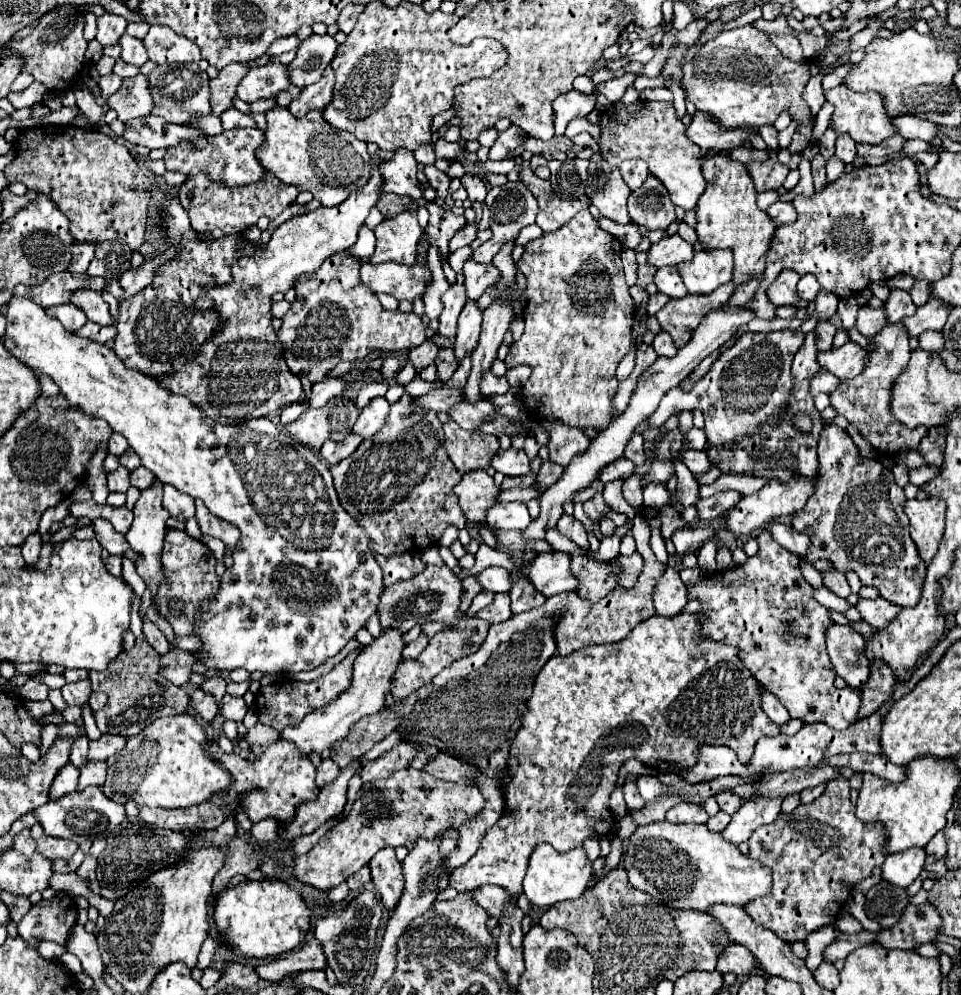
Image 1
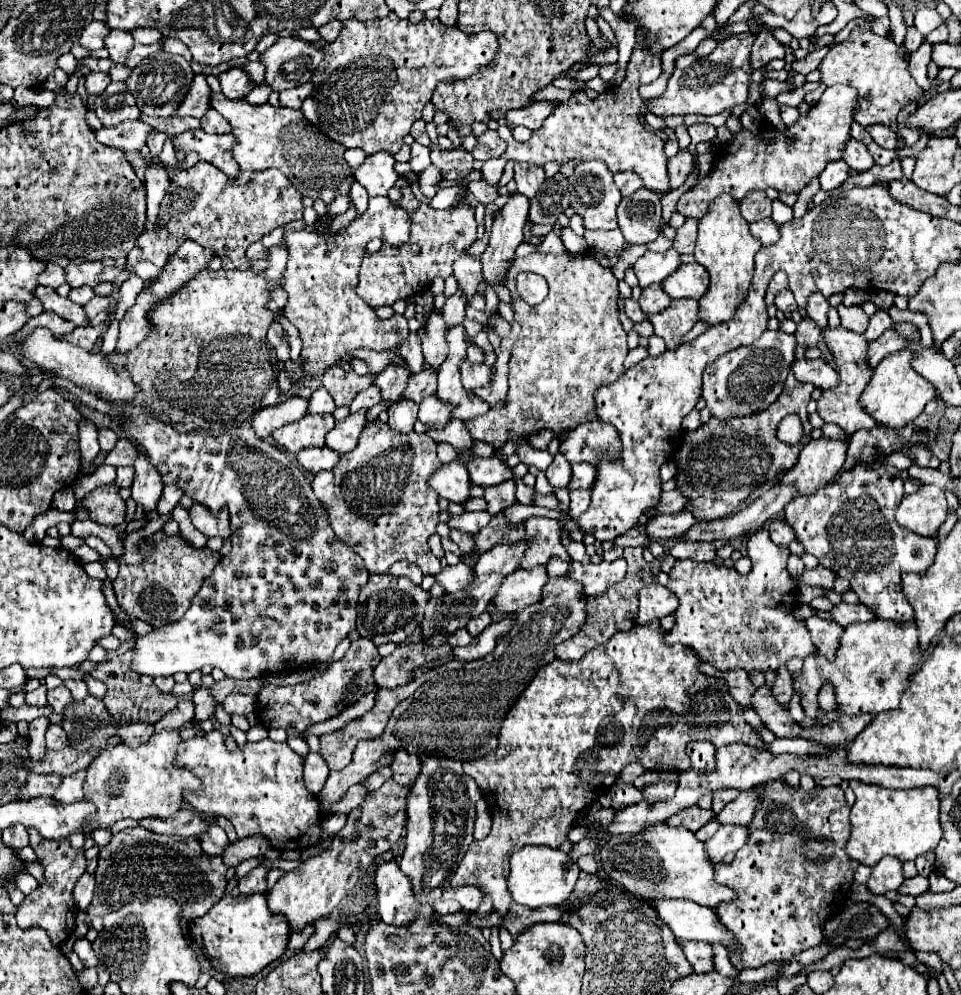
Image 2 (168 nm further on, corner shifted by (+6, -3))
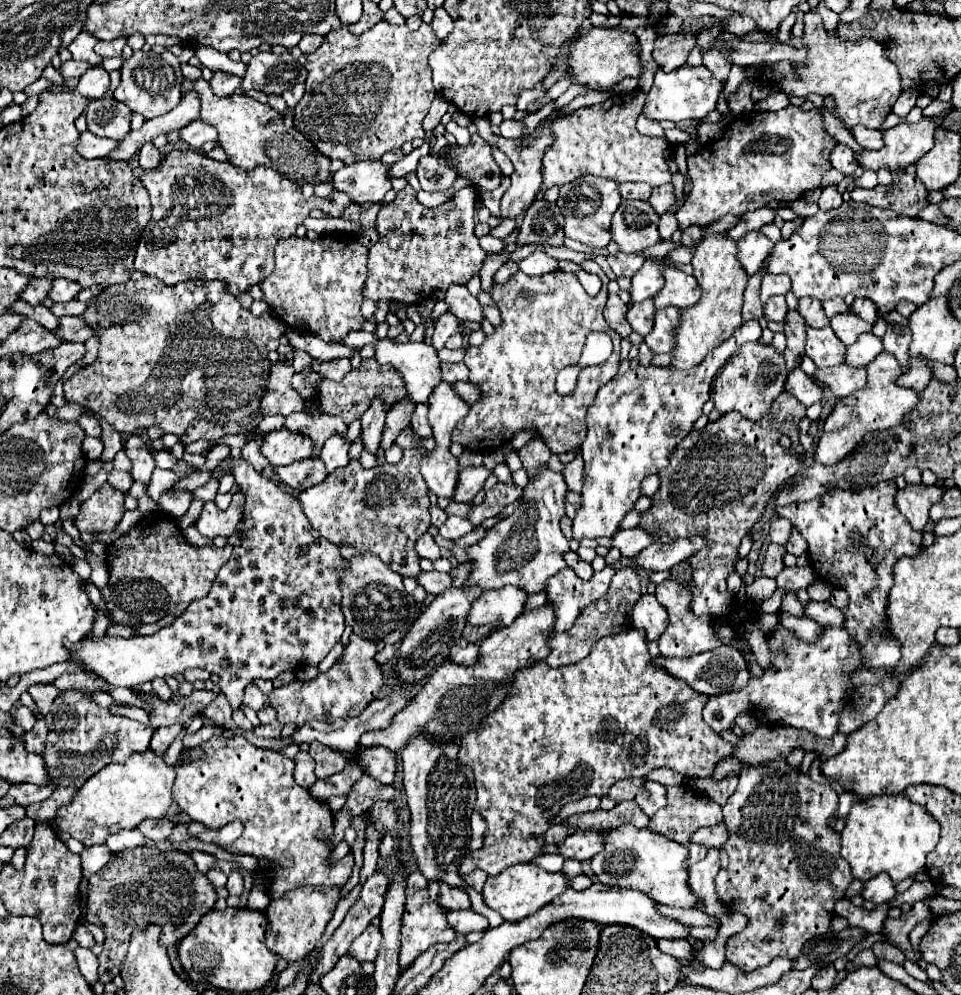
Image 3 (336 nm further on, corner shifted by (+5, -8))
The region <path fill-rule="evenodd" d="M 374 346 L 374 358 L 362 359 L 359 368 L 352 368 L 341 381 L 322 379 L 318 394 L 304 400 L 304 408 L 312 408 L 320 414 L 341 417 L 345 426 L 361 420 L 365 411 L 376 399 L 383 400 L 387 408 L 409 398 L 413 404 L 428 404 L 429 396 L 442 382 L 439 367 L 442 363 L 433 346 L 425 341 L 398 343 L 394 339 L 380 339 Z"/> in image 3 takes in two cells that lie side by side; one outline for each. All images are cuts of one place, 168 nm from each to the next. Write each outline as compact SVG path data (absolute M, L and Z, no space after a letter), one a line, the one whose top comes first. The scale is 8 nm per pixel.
M380 339L374 346L374 358L377 364L389 365L394 372L401 376L402 384L405 385L406 398L409 398L413 404L428 404L429 396L435 390L437 385L442 382L439 367L442 363L437 352L434 352L433 346L425 341L408 341L408 343L398 343L394 339Z
M365 358L359 368L352 368L341 381L322 379L318 394L310 400L304 400L304 408L312 408L324 415L341 417L345 426L351 426L351 423L361 420L376 399L383 400L387 408L393 408L399 401L406 399L405 385L402 384L401 376L389 365L377 364L375 358Z

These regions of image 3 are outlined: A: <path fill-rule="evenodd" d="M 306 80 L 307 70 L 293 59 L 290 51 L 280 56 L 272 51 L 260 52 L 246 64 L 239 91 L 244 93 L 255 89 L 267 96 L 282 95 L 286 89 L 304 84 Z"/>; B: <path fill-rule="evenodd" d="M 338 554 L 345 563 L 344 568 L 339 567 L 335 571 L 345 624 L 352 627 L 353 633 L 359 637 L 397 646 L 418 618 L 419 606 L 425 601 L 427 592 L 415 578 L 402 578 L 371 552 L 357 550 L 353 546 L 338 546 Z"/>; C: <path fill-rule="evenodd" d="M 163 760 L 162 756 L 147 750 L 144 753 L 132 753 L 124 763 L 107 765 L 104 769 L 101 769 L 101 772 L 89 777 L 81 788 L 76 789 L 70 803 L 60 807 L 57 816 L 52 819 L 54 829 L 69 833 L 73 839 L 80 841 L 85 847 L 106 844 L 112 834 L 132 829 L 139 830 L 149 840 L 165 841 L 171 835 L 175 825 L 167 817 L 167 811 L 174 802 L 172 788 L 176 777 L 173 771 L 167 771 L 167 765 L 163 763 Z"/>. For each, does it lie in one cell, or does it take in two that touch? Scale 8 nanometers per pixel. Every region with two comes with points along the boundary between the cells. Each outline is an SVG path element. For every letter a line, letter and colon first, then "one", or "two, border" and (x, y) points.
A: one
B: two, border (402, 578), (401, 583), (404, 590), (418, 606)
C: two, border (166, 817), (147, 817), (136, 828)

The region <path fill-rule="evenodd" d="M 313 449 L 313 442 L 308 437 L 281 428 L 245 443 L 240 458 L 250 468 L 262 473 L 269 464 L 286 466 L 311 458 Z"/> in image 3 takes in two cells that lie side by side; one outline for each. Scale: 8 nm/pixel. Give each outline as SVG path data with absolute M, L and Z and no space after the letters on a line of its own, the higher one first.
M278 429L264 435L260 451L272 466L286 466L304 459L311 458L314 445L311 439Z
M264 436L257 437L252 441L245 443L245 446L241 449L241 457L250 468L255 469L258 473L262 473L269 467L269 460L262 455L260 451L261 443Z

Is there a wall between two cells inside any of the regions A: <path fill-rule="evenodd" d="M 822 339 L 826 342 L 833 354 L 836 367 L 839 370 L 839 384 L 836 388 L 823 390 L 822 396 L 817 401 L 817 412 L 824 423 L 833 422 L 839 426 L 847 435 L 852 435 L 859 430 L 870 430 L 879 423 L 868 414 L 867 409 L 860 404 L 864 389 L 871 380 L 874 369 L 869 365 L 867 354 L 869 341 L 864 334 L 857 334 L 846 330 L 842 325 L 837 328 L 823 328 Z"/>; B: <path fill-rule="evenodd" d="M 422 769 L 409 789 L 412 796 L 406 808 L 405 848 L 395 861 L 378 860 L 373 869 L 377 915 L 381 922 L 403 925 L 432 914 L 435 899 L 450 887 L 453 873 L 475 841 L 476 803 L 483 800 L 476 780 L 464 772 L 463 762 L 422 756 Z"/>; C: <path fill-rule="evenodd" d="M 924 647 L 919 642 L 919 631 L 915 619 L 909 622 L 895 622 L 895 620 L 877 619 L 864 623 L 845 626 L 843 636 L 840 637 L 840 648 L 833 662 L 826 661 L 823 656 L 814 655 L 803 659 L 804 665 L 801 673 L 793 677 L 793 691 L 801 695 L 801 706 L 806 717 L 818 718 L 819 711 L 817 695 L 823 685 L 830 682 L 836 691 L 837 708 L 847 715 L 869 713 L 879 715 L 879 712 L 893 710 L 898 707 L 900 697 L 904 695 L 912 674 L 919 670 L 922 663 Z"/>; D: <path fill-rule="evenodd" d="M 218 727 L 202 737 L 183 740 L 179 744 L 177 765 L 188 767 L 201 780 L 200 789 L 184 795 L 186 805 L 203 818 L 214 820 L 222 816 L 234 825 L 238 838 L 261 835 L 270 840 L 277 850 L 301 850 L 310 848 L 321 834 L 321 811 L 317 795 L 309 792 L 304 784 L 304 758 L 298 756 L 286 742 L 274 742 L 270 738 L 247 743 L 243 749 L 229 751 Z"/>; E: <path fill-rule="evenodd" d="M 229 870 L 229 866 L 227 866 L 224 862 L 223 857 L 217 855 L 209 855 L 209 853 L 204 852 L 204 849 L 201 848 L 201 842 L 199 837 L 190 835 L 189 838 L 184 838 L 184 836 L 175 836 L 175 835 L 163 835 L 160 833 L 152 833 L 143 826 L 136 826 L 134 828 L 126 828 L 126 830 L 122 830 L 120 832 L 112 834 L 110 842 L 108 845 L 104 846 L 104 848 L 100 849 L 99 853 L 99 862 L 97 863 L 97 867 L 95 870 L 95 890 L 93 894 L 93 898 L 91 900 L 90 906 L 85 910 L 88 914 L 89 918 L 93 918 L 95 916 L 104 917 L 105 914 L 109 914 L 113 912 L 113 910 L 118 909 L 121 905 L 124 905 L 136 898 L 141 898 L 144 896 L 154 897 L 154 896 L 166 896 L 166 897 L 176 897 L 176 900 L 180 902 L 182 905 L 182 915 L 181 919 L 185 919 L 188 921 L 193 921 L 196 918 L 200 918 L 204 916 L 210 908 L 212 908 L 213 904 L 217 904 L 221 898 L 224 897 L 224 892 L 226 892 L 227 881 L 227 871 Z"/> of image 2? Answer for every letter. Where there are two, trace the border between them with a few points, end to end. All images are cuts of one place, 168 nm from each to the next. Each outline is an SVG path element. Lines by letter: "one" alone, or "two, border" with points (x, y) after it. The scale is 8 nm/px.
A: one
B: two, border (397, 859), (397, 866), (409, 879), (412, 895), (418, 901), (429, 902), (432, 905)
C: one
D: one
E: one

